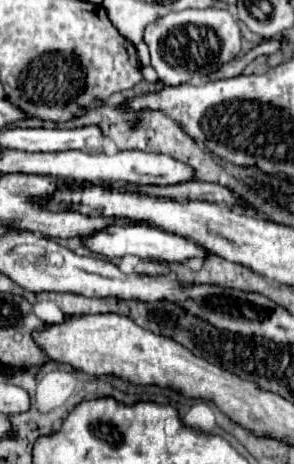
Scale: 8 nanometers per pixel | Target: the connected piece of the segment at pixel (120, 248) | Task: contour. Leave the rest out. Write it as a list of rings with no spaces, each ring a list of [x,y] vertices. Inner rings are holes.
[[[114,224],[90,238],[84,238],[86,246],[96,252],[102,254],[106,258],[114,258],[114,256],[138,256],[138,258],[154,258],[154,260],[164,260],[164,262],[184,262],[190,258],[208,258],[210,252],[206,248],[202,248],[200,244],[184,238],[184,236],[176,236],[172,232],[164,232],[160,228],[152,228],[146,224],[138,224],[138,226],[128,226],[128,224]]]

